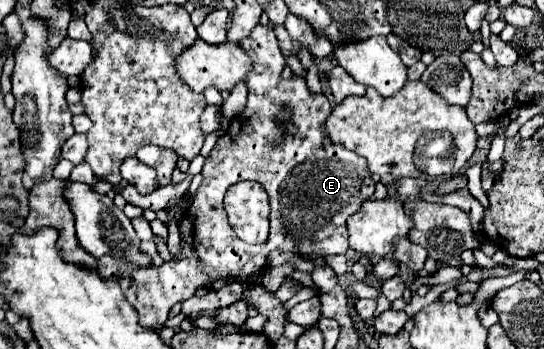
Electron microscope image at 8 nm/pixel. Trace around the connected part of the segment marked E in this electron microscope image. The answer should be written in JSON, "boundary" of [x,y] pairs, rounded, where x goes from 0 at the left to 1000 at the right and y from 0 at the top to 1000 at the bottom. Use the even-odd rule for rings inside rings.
{"boundary":[[[474,69],[474,80],[441,120],[441,138],[463,166],[463,206],[452,218],[456,292],[449,315],[426,338],[419,378],[382,441],[371,476],[375,516],[364,556],[331,625],[327,653],[338,739],[301,751],[294,768],[276,774],[246,768],[239,751],[224,751],[221,774],[213,774],[213,751],[202,751],[202,734],[180,745],[184,791],[221,814],[228,854],[254,894],[254,923],[283,951],[301,940],[313,883],[357,848],[368,819],[408,825],[441,791],[482,785],[493,728],[500,716],[529,722],[529,693],[548,693],[544,705],[555,728],[636,728],[636,630],[688,556],[688,516],[680,510],[673,458],[629,413],[614,413],[599,384],[596,350],[610,321],[603,281],[596,269],[574,269],[559,223],[540,218],[522,229],[515,218],[522,160],[504,86]],[[438,516],[478,521],[493,550],[496,676],[489,699],[449,699],[430,676],[415,630],[408,573],[419,533]]]}

